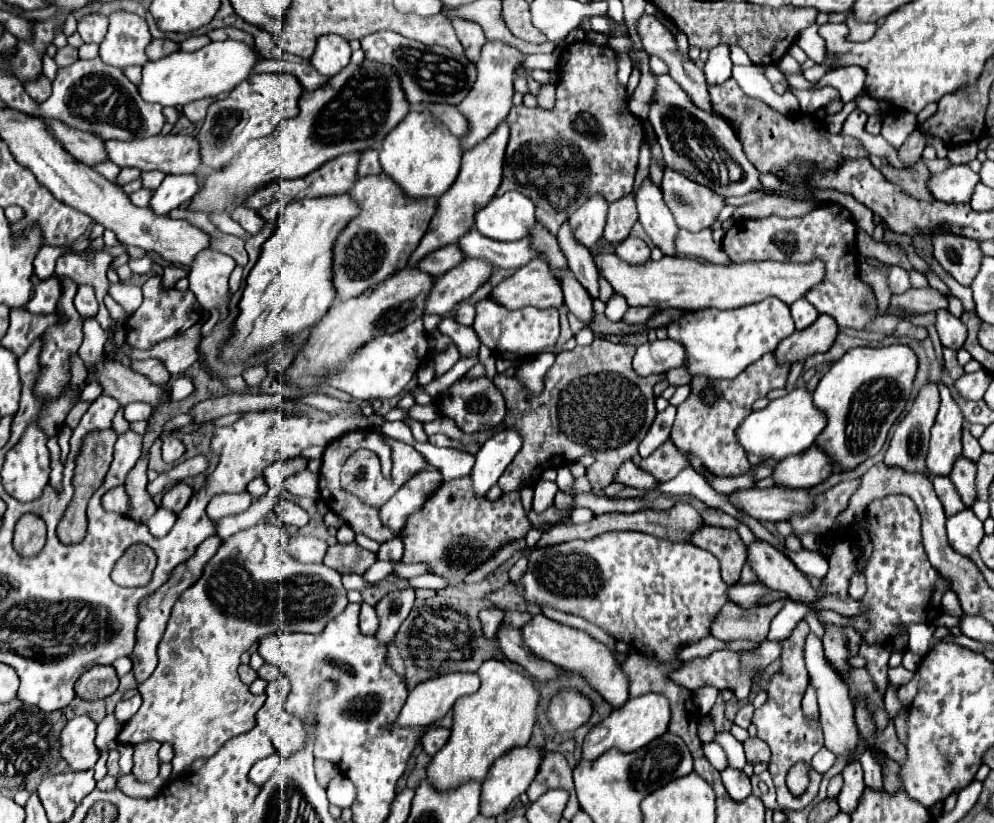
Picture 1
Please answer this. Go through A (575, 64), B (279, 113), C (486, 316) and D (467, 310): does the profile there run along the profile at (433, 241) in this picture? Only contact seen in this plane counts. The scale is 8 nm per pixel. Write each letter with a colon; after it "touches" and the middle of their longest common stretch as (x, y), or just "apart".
A: touches (503, 157)
B: apart
C: apart
D: apart

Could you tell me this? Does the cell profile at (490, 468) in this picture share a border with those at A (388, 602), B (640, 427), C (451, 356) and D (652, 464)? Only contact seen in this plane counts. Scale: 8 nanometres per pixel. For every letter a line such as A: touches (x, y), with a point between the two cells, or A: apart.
A: apart
B: touches (518, 450)
C: apart
D: apart

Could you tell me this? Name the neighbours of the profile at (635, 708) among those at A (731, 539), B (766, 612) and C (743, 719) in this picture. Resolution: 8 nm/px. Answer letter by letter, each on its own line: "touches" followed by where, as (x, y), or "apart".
A: apart
B: apart
C: apart

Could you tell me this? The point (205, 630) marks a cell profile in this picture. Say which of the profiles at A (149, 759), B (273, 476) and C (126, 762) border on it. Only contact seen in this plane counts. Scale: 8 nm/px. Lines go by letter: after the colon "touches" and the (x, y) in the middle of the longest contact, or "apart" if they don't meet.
A: touches (148, 740)
B: apart
C: touches (124, 743)

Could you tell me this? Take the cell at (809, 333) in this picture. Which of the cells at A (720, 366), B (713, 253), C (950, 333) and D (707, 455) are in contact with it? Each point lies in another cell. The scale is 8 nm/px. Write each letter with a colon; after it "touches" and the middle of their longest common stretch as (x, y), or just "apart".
A: touches (783, 339)
B: apart
C: apart
D: touches (777, 361)

